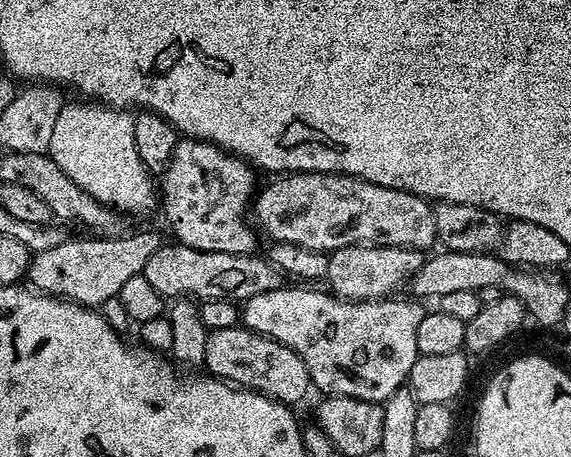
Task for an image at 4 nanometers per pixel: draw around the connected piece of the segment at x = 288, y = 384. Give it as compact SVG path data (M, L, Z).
M243 326L214 329L207 335L203 367L211 375L230 384L250 388L277 400L279 404L289 406L296 406L307 394L308 388L310 389L307 366L302 362L302 358L285 344Z

